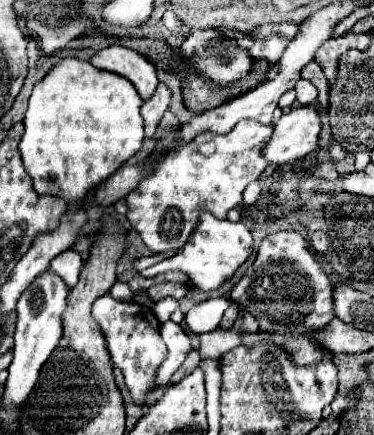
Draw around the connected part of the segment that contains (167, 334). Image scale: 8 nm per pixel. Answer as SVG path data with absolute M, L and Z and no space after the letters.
M165 321L161 323L161 337L167 345L167 357L165 361L159 365L153 381L155 387L165 387L171 379L171 375L179 369L179 365L185 361L187 353L191 351L191 343L189 343L189 335L185 333L185 329L173 321Z

